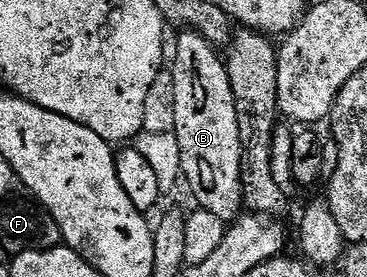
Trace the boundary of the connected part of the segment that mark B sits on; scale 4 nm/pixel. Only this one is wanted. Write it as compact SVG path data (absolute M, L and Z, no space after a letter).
M184 29L183 34L175 42L175 63L169 66L169 73L173 76L175 87L177 88L177 124L175 125L175 135L177 136L177 144L181 144L181 168L183 169L183 178L185 182L191 185L191 194L196 198L198 209L213 212L213 216L217 216L225 224L231 224L240 217L243 205L243 145L241 144L241 132L237 124L237 104L235 103L235 93L231 87L229 80L229 72L227 71L227 63L219 54L220 51L211 45L209 40L205 40L205 36L201 36L195 30Z

